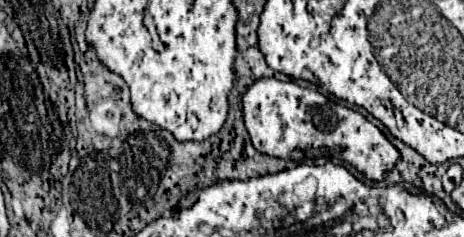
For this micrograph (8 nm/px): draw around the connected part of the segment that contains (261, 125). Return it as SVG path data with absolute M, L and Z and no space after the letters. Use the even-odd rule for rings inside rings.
M262 77L246 89L242 103L244 125L250 133L252 145L260 153L294 161L318 155L338 155L372 181L380 181L384 173L400 159L396 147L360 111L342 107L318 91L304 89L294 81Z

